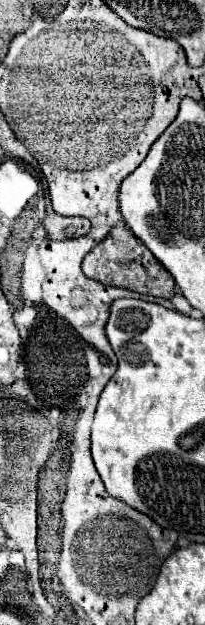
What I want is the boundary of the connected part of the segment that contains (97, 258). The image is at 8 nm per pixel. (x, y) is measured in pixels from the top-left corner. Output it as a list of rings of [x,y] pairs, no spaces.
[[[116,225],[108,237],[96,245],[82,261],[82,271],[86,277],[100,281],[102,285],[112,285],[112,287],[124,287],[142,295],[152,295],[152,297],[164,297],[172,299],[176,293],[176,283],[172,281],[172,275],[144,249],[142,241],[136,241],[132,233],[128,233],[128,225]]]

